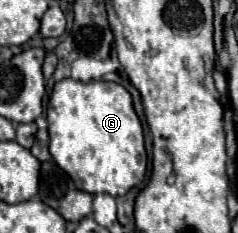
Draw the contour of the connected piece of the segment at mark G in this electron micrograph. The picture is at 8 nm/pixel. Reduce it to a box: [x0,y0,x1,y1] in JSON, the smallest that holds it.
[47,78,147,196]

